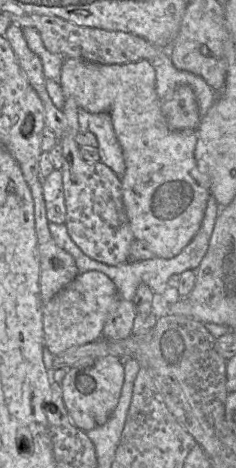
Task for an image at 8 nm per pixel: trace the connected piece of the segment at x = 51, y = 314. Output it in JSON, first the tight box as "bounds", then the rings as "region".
{"bounds":[43,271,119,357],"region":[[[87,271],[78,274],[55,297],[43,302],[45,347],[56,357],[71,348],[101,339],[108,316],[119,300],[115,284],[103,272]]]}

